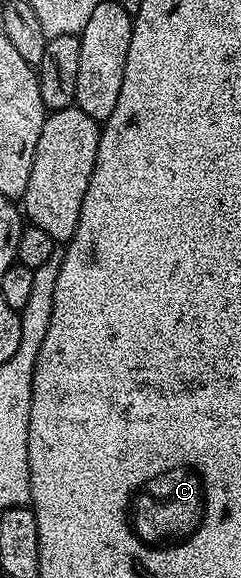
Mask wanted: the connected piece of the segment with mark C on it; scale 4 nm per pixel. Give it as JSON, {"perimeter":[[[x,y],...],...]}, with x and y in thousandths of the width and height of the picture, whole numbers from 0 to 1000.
{"perimeter":[[[701,794],[676,815],[610,822],[527,849],[527,870],[510,870],[510,905],[610,953],[726,953],[726,946],[776,946],[842,912],[859,912],[859,889],[876,886],[876,860],[859,856],[859,829],[809,801]]]}

